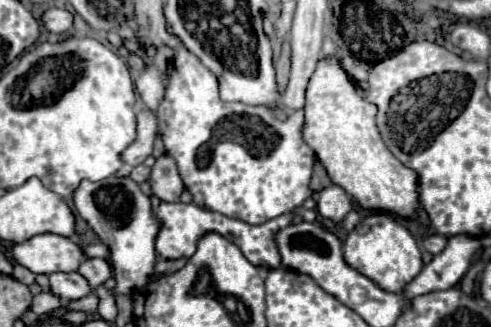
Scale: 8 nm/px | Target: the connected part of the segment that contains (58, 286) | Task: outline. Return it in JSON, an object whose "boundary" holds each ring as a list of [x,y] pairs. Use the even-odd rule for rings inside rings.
{"boundary":[[[55,272],[49,276],[49,288],[51,294],[59,296],[65,302],[79,300],[91,294],[89,282],[79,272]]]}

